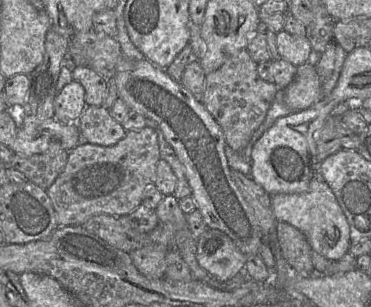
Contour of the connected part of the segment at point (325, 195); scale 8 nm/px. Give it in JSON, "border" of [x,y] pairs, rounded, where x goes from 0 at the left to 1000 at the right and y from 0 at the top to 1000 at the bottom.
{"border":[[[849,560],[830,616],[803,632],[736,632],[730,678],[752,723],[771,723],[809,749],[844,818],[889,850],[919,844],[946,801],[943,739],[908,648],[868,577]]]}

